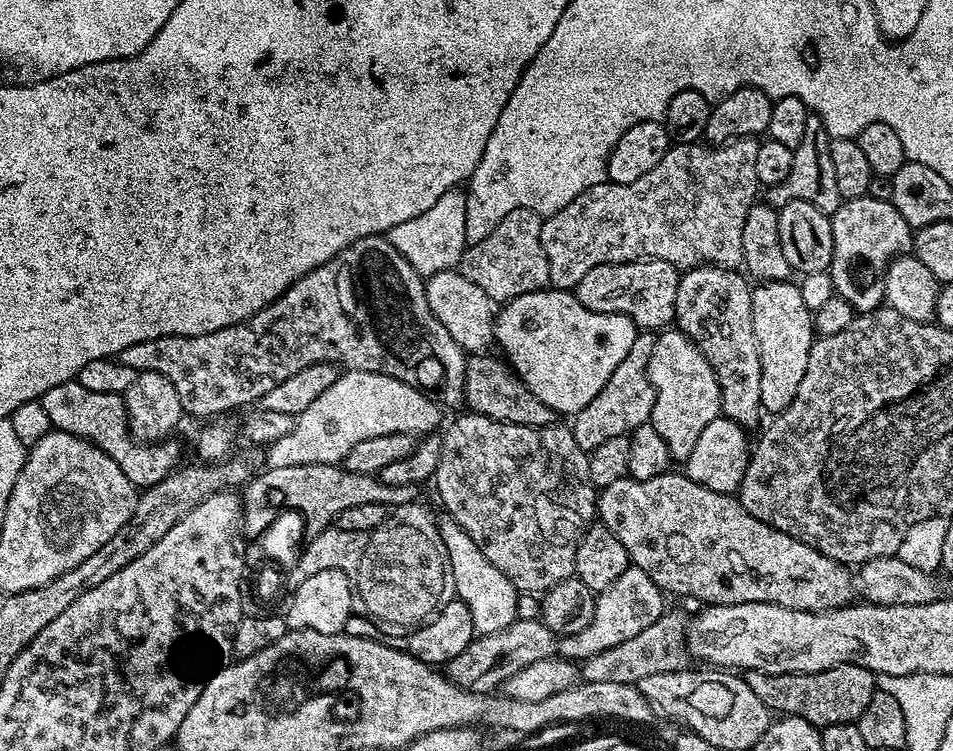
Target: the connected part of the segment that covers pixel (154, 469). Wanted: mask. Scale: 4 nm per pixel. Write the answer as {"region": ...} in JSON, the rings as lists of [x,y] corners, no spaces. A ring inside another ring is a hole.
{"region":[[[71,380],[62,382],[62,386],[54,386],[54,390],[46,390],[46,394],[40,397],[39,402],[42,410],[46,410],[55,431],[74,434],[78,438],[97,444],[103,452],[110,454],[110,458],[114,458],[114,462],[118,462],[118,466],[122,466],[122,474],[126,474],[126,478],[130,478],[130,482],[138,490],[162,482],[162,478],[176,471],[181,463],[180,444],[176,438],[167,438],[159,443],[140,443],[132,436],[128,428],[127,408],[121,394],[97,394],[95,390],[86,390],[86,386],[82,386],[77,380]]]}

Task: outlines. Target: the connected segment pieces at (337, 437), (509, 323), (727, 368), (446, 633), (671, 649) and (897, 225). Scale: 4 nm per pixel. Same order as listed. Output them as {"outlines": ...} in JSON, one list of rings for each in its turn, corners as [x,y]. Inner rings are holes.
{"outlines":[[[[348,370],[340,375],[334,386],[330,386],[330,390],[318,394],[318,398],[314,398],[314,402],[295,417],[290,434],[267,445],[266,464],[270,468],[340,464],[346,454],[350,454],[350,446],[363,442],[365,438],[399,432],[435,433],[441,427],[440,412],[441,405],[407,382],[398,382],[398,378],[377,372]]],[[[540,288],[507,301],[501,308],[495,313],[494,340],[504,351],[500,351],[503,359],[531,394],[557,414],[575,414],[594,402],[638,334],[629,316],[586,310],[575,291],[562,288]]],[[[715,264],[687,269],[678,282],[674,324],[702,350],[706,362],[710,362],[720,387],[721,413],[745,430],[752,430],[762,417],[762,366],[754,338],[752,288],[740,274],[730,268],[717,268]]],[[[457,598],[442,606],[439,612],[431,620],[419,625],[415,630],[408,630],[401,634],[396,630],[389,630],[385,625],[369,618],[364,614],[352,614],[345,622],[343,635],[357,636],[373,640],[379,644],[385,644],[391,648],[399,648],[401,652],[408,652],[414,658],[418,658],[423,664],[433,666],[447,666],[470,642],[476,639],[474,630],[474,618],[470,618],[470,606],[466,606],[464,601]]],[[[665,610],[646,630],[642,630],[622,646],[610,646],[610,650],[602,650],[602,654],[594,654],[583,661],[582,676],[587,682],[622,682],[637,684],[650,674],[666,674],[667,672],[683,672],[689,667],[690,657],[688,644],[684,635],[688,633],[689,617],[680,612]]],[[[863,196],[841,202],[838,210],[830,217],[834,234],[834,254],[832,255],[832,281],[835,295],[841,296],[857,313],[870,312],[881,307],[884,299],[884,275],[889,264],[897,256],[907,253],[914,244],[914,229],[908,225],[906,218],[898,214],[891,200],[879,200],[873,196]]]]}

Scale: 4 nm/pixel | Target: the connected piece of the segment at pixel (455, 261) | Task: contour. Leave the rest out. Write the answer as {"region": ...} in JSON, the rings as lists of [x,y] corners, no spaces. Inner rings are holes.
{"region":[[[454,187],[430,210],[418,214],[418,218],[410,218],[407,222],[398,222],[386,233],[388,241],[406,258],[406,262],[415,264],[418,275],[429,278],[438,271],[450,271],[455,269],[464,256],[464,249],[468,247],[468,231],[466,230],[466,198],[467,191]]]}

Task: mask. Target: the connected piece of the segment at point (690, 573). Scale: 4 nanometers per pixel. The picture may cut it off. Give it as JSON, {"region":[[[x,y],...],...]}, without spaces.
{"region":[[[669,470],[662,473],[658,478],[650,478],[649,480],[625,478],[618,482],[610,482],[610,486],[599,489],[596,511],[599,523],[607,526],[610,534],[614,534],[614,538],[618,538],[618,542],[622,542],[622,546],[626,546],[629,561],[635,567],[646,570],[646,574],[650,574],[650,578],[654,578],[654,582],[665,593],[671,594],[673,592],[676,596],[693,596],[694,599],[701,600],[699,603],[704,606],[709,604],[766,602],[767,604],[786,606],[790,610],[806,610],[807,612],[829,612],[831,608],[842,608],[853,603],[854,576],[845,565],[839,564],[836,560],[831,560],[830,557],[822,555],[821,552],[810,546],[806,546],[806,542],[798,542],[790,534],[778,530],[758,518],[754,518],[754,514],[747,512],[735,495],[706,490],[706,486],[698,486],[698,482],[694,482],[684,475],[683,471]]]}

